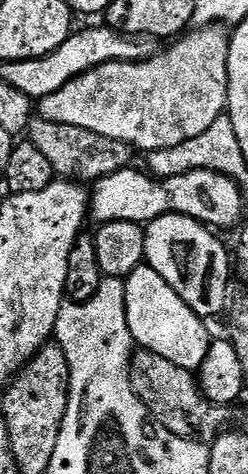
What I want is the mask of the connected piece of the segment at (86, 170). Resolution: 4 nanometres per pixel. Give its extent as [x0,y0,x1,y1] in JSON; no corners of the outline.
[25,118,133,182]

